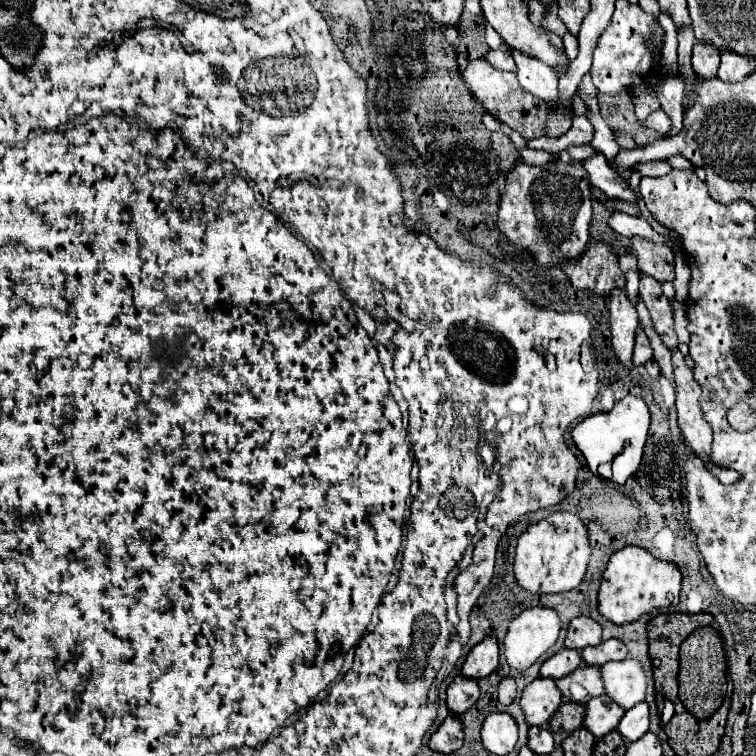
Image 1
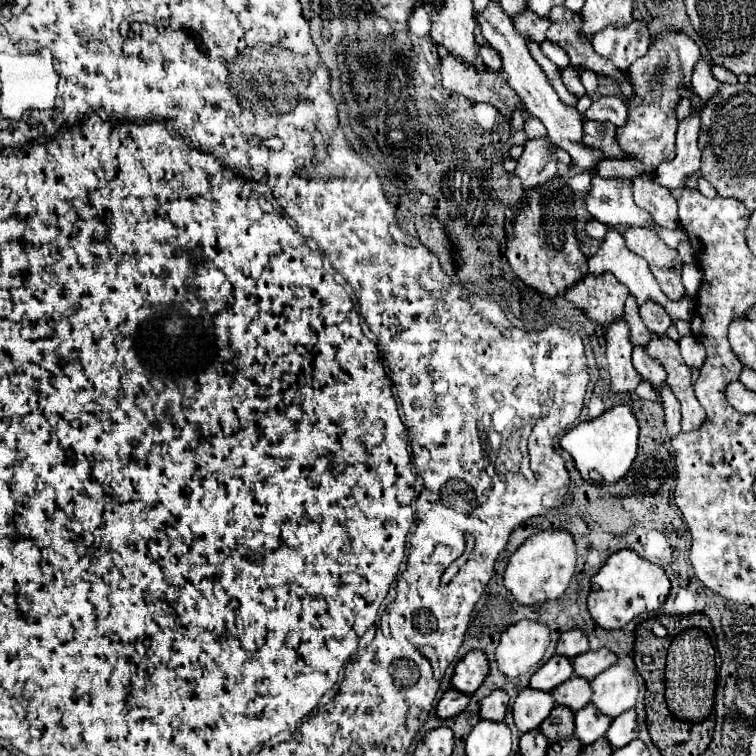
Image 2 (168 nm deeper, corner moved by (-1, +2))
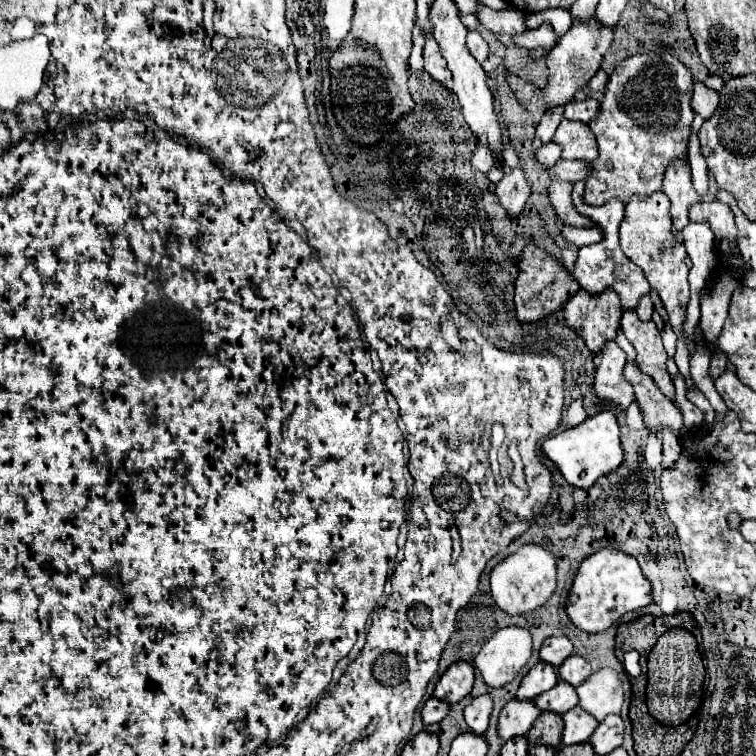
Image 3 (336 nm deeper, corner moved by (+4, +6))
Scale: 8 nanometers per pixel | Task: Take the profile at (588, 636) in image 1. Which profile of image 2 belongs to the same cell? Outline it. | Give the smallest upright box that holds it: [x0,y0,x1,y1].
[557,628,589,658]

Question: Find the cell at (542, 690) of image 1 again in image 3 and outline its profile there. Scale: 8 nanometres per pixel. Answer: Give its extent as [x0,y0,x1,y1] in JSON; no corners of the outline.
[498,700,540,740]

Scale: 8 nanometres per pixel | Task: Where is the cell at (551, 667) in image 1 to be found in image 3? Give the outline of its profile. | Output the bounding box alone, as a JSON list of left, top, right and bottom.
[516,662,558,700]

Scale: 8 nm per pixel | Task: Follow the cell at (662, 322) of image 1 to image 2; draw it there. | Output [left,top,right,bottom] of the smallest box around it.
[639,300,673,334]

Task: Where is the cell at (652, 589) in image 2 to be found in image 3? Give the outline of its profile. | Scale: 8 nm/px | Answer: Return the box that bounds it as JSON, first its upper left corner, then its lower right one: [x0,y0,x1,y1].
[566,548,652,634]

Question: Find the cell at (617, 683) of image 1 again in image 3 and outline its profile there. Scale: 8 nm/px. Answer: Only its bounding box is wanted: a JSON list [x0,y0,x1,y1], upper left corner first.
[576,668,624,722]

